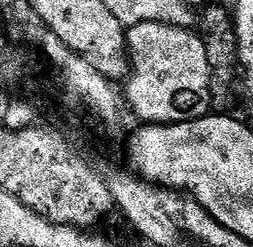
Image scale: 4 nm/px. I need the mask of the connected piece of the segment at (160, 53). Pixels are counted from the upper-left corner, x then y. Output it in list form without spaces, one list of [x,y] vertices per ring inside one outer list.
[[[143,23],[142,25],[134,25],[127,28],[128,36],[128,58],[130,60],[130,70],[126,76],[126,84],[128,83],[128,95],[126,91],[126,103],[134,114],[140,118],[139,122],[144,125],[155,125],[158,123],[185,123],[186,121],[194,121],[212,111],[212,94],[210,93],[210,77],[212,76],[212,67],[208,63],[206,57],[206,45],[203,38],[195,30],[187,27],[172,27],[169,23]]]

